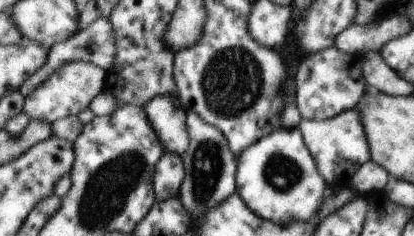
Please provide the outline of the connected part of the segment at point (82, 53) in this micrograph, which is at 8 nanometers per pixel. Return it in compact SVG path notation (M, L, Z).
M96 19L89 27L79 28L79 31L71 37L71 39L67 39L67 41L63 41L63 43L55 43L53 49L49 50L49 57L47 57L47 63L43 64L43 67L34 73L23 83L20 87L20 92L23 94L24 99L26 100L43 81L47 81L49 79L49 75L53 73L53 71L57 71L63 63L73 63L74 61L84 61L87 63L94 63L99 67L102 67L104 70L111 69L113 67L113 63L115 63L115 31L113 31L113 27L111 22L108 19Z

